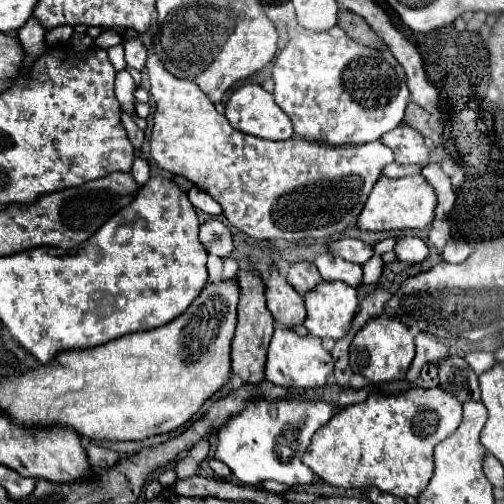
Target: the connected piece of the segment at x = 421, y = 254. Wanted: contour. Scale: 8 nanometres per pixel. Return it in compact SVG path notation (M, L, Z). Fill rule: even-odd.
M401 237L395 245L395 253L399 261L405 263L421 263L429 255L429 247L423 239L419 237Z

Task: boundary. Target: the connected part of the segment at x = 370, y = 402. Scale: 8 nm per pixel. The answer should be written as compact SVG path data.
M441 387L435 389L409 389L401 395L371 395L367 401L339 409L329 423L319 429L313 437L313 445L307 447L303 463L315 471L319 479L333 487L343 489L369 489L377 487L383 493L395 497L419 497L433 477L433 449L439 441L447 439L453 429L461 423L461 403L445 393Z

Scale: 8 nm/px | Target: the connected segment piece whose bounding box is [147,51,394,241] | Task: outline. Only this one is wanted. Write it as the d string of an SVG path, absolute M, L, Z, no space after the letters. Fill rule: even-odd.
M151 51L147 55L147 71L151 79L151 95L155 99L153 131L149 139L155 163L177 177L189 179L195 187L209 193L215 201L221 203L223 215L229 219L229 223L253 239L299 241L303 237L323 239L335 233L343 233L361 213L375 181L381 175L381 169L394 161L393 151L379 141L365 143L361 147L327 147L323 143L309 143L299 137L285 141L265 141L253 135L245 135L233 129L225 115L215 111L213 103L203 91L199 91L197 85L187 79L177 79L165 71L159 57ZM289 217L299 217L299 221L293 223L295 227L283 229L281 219L285 221Z

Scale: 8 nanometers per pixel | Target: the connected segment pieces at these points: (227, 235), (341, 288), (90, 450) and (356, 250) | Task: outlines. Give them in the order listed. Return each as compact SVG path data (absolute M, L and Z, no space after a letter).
M209 219L199 227L199 241L207 253L213 253L219 257L227 257L233 249L231 231L219 219Z
M321 281L305 295L305 307L305 327L311 335L341 339L351 329L359 309L359 295L357 289L347 287L347 283Z
M87 443L85 451L87 451L89 463L93 467L111 467L119 461L119 453L115 453L113 449L105 449L101 445L95 445L95 443Z
M347 237L329 243L329 251L333 255L341 255L345 261L353 261L360 265L364 265L374 254L373 246L370 244L361 239L347 239Z

